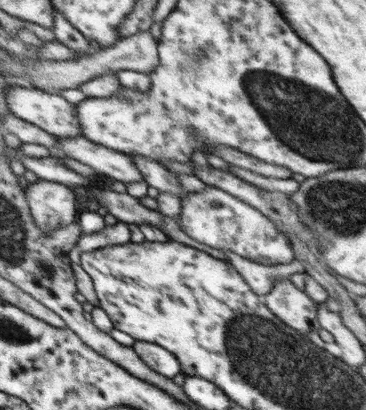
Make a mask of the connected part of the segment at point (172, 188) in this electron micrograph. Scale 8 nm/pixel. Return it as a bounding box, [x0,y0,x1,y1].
[130,155,191,200]

